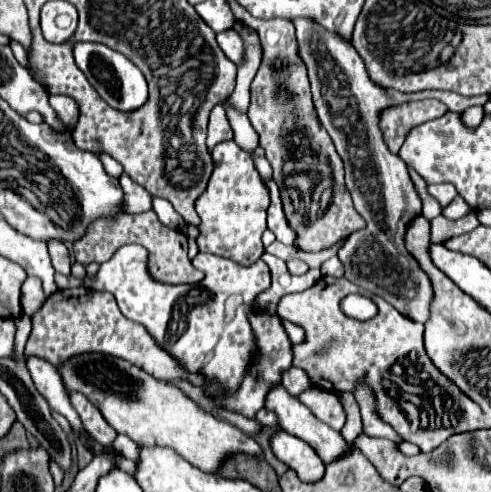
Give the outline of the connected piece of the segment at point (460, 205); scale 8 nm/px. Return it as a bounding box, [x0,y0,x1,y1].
[442,197,472,219]

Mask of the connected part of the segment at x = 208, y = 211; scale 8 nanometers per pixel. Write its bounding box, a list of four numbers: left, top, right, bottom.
[196,141,270,265]

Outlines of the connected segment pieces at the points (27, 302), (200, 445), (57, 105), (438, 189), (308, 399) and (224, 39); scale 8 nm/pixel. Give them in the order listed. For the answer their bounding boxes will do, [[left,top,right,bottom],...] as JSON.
[[22,277,44,315],[56,353,262,473],[49,95,78,123],[428,185,456,205],[298,387,346,431],[216,29,244,65]]

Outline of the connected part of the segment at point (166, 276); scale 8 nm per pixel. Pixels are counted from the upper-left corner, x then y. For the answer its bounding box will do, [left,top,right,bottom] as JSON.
[74,211,204,283]

